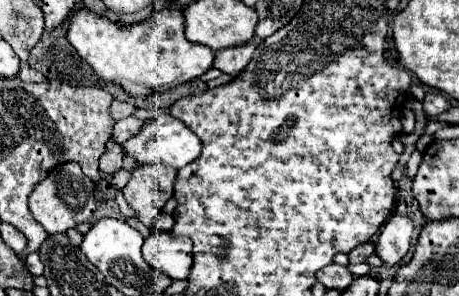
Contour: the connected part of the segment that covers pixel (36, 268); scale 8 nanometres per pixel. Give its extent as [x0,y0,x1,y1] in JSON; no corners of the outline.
[26,251,44,275]

